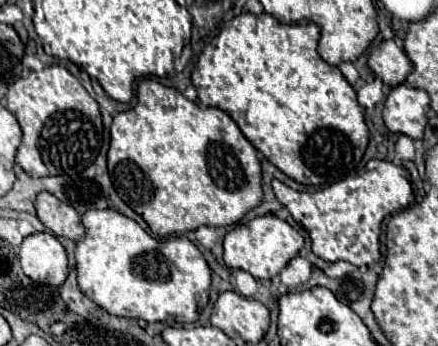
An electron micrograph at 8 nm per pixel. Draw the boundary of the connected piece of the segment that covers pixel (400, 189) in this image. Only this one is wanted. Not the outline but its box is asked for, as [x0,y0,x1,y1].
[272,160,415,266]

